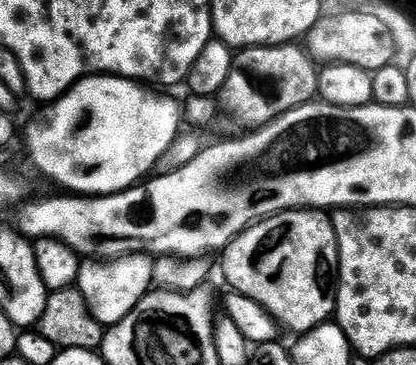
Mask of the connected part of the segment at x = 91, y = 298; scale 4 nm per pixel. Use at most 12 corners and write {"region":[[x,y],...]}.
{"region":[[143,252],[81,261],[94,320],[120,321],[153,289]]}

